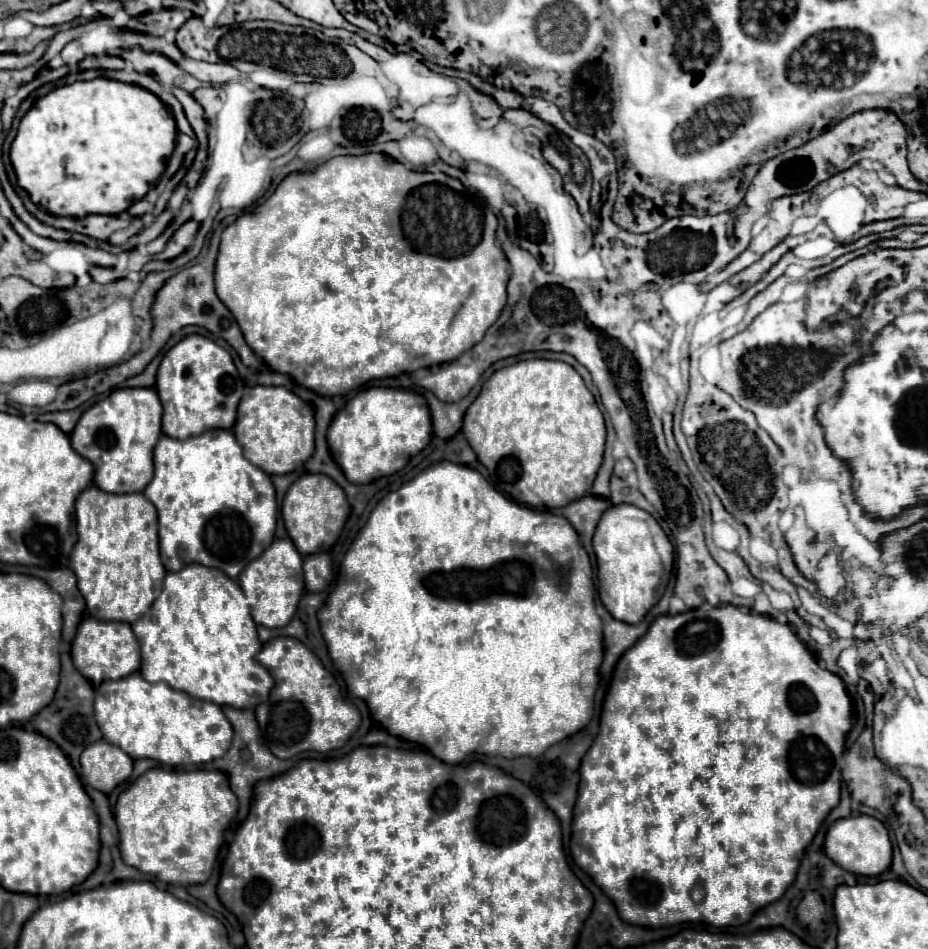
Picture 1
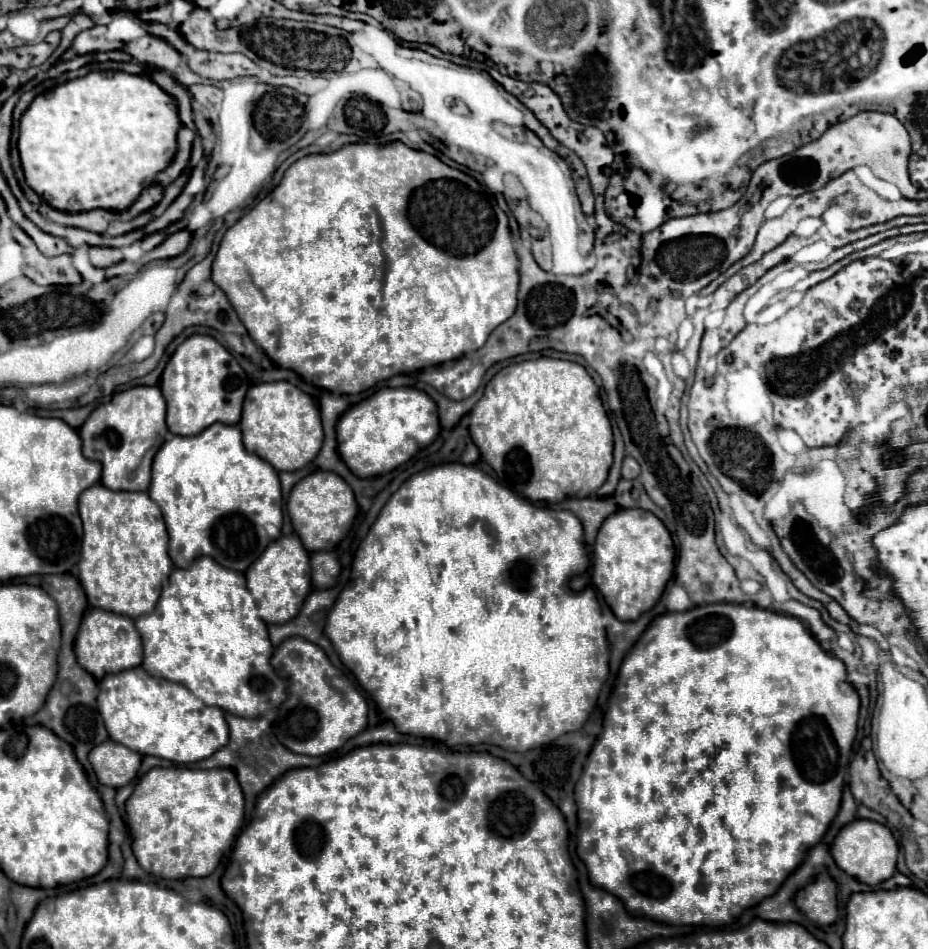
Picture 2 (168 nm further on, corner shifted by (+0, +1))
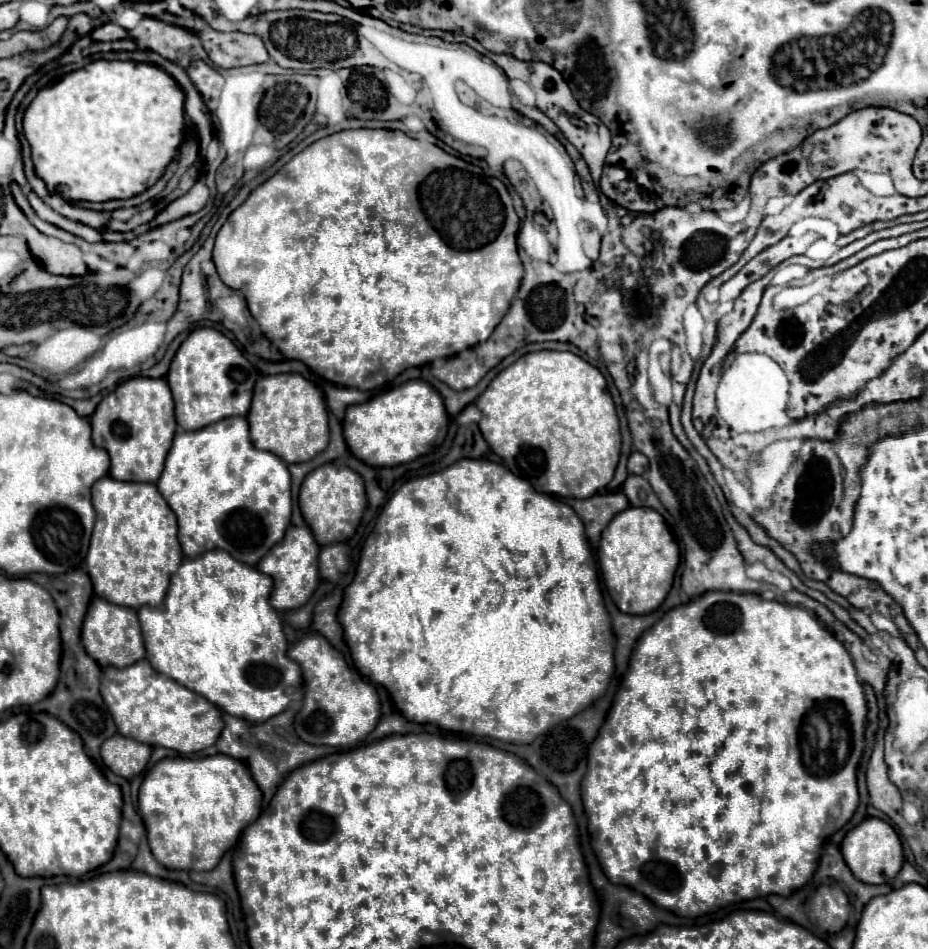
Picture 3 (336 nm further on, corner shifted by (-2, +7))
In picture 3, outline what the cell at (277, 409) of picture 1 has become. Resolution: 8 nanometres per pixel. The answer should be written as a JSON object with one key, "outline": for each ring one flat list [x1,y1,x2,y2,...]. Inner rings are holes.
{"outline":[[300,373,260,377,256,381,248,423,254,447,270,451,286,463,310,461,328,445,328,411,324,393]]}

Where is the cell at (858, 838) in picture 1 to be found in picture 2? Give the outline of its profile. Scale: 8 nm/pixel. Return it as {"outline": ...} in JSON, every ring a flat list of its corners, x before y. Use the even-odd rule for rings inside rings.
{"outline":[[854,819,852,823,844,825,840,833,836,835,832,847,832,857,836,865,846,871,850,877,856,877,858,881,866,885,878,885,880,881,886,881,896,871,896,857,898,857,898,843,894,841,894,835,888,827,868,821,868,819]]}

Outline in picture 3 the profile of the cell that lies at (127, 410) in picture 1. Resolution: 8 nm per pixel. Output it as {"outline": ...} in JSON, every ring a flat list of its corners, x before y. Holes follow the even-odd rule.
{"outline":[[134,377,120,383,106,395,90,417,92,441,104,447,110,455,110,475,118,481,158,481,164,471,164,461,170,451,176,417,174,399,166,379]]}

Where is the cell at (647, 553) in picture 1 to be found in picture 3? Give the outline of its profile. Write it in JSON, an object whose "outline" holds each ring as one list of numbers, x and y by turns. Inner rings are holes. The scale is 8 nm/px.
{"outline":[[628,507,602,531,598,563,612,601,622,613,646,615,662,605,672,589,680,549,662,515,650,507]]}

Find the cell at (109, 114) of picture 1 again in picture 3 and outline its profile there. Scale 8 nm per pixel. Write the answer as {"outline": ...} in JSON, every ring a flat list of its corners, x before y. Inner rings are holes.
{"outline":[[92,61,86,67,68,73,60,83,52,87,44,87,38,91,30,107,24,115,24,137,28,139,32,147,32,161,38,177,44,179,50,193,62,195,66,201,110,201,110,199,130,199,134,195,144,193,148,187,152,187,162,175,166,165,174,159,184,133,184,91,182,87,168,75,164,69,150,65,150,63,138,63,138,61]]}

